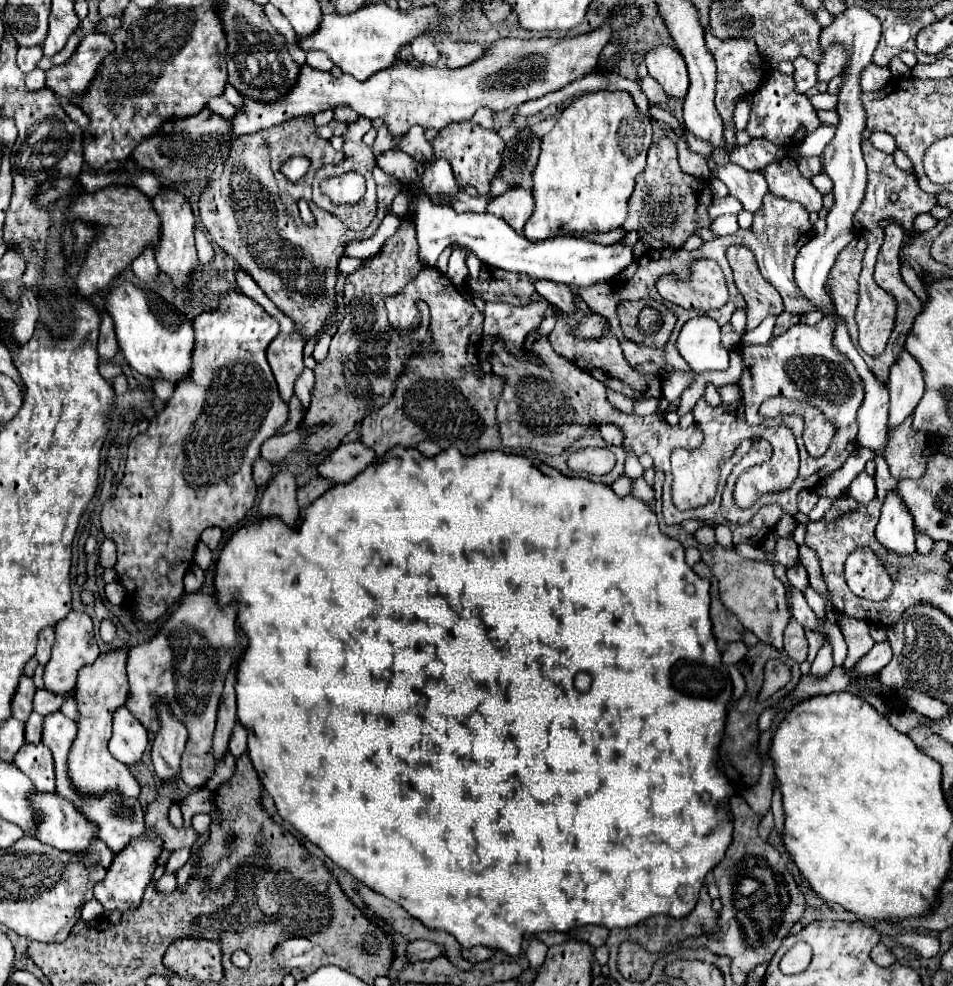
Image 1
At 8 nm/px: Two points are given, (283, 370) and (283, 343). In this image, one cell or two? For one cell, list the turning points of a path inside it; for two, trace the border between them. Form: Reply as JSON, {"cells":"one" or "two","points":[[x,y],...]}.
{"cells":"one","points":[[293,355]]}

